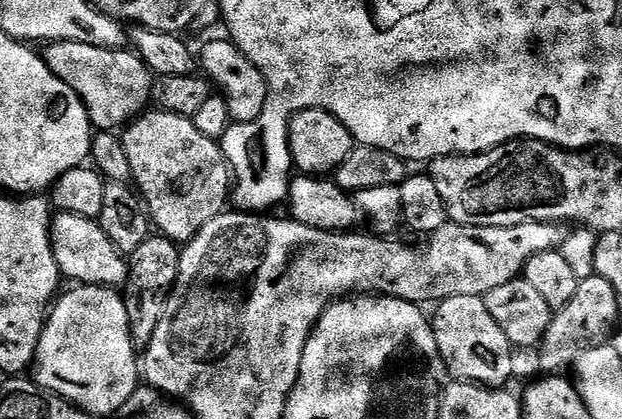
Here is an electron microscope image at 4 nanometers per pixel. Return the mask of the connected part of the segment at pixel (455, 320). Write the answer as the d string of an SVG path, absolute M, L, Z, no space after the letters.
M453 296L447 300L437 301L434 317L428 320L429 331L434 331L434 344L438 347L438 356L446 363L451 377L462 382L481 384L495 390L501 389L502 384L510 376L510 351L512 345L505 334L496 326L496 322L488 314L480 296Z

